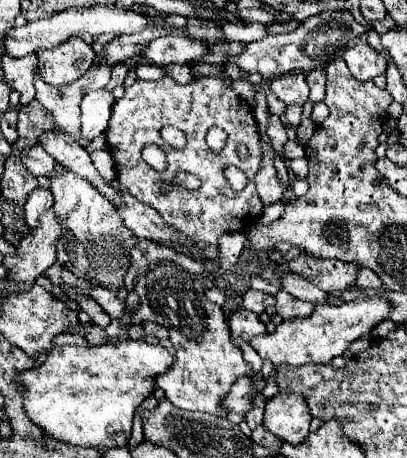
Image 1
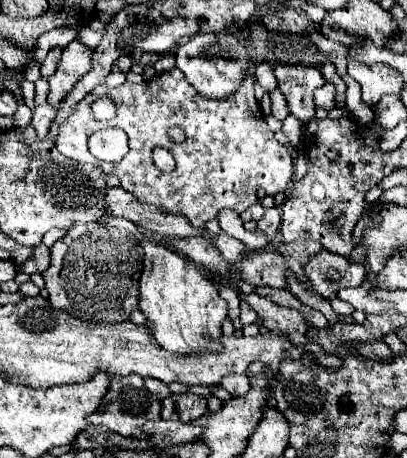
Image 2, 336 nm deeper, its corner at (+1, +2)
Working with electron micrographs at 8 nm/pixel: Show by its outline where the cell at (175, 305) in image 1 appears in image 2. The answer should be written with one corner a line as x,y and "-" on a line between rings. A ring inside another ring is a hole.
142,240
142,248
144,248
144,270
140,276
140,310
146,314
148,324
146,328
154,332
154,338
158,340
158,344
174,354
196,354
196,352
218,352
222,348
220,344
220,336
222,336
222,322
226,320
226,302
218,296
216,286
212,284
212,280
208,278
208,274
194,264
190,258
186,258
184,254
178,254
174,250
166,250
164,246
152,242
152,240

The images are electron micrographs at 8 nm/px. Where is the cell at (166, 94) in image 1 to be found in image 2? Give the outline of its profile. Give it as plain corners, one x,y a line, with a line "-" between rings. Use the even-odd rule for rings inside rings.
178,68
140,84
126,82
106,90
104,86
98,86
60,126
56,146
66,158
96,164
106,174
118,176
122,182
120,186
130,190
138,200
162,206
174,214
184,214
194,226
206,226
222,208
244,212
258,202
260,192
270,196
286,192
292,180
292,152
286,144
280,144
268,128
260,104
254,98
254,78
248,78
238,88
238,94
232,94
222,102
198,98
-
104,94
112,98
116,106
116,116
112,120
96,120
92,114
92,102
-
106,126
122,128
130,140
130,150
118,164
100,162
88,152
88,138
-
170,126
180,126
186,132
184,144
174,144
168,138
166,130
-
154,146
162,146
174,154
176,168
170,174
164,174
154,166

